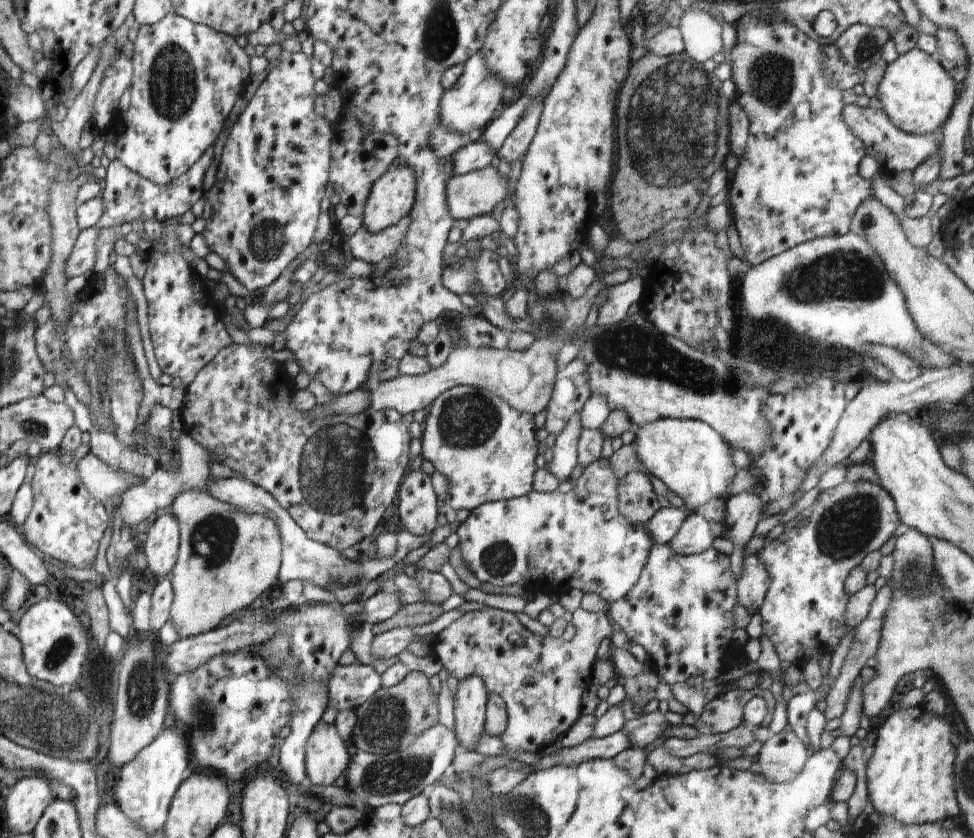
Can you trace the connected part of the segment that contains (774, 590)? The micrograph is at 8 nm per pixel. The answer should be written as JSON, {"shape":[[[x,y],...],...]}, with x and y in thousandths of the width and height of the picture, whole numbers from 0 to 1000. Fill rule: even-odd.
{"shape":[[[868,573],[863,579],[844,586],[835,601],[831,618],[832,623],[825,630],[813,630],[805,648],[793,646],[775,661],[791,686],[789,706],[778,727],[782,739],[782,758],[795,770],[803,798],[813,794],[825,796],[832,783],[844,783],[871,754],[867,737],[872,715],[868,692],[891,660],[906,654],[925,624],[914,588],[906,579],[889,574],[877,578]]]}

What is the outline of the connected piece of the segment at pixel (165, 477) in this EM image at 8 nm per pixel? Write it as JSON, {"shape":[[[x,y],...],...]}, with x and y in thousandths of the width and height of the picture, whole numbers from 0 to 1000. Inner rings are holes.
{"shape":[[[187,514],[182,523],[181,539],[183,539],[184,558],[179,562],[168,563],[164,558],[160,558],[158,566],[150,573],[133,579],[122,592],[121,605],[123,616],[125,616],[125,625],[129,625],[139,631],[146,621],[150,621],[152,616],[156,616],[158,611],[166,611],[168,606],[176,604],[179,595],[189,586],[195,584],[203,584],[209,588],[216,589],[213,575],[216,568],[216,554],[219,550],[224,551],[223,547],[217,539],[214,539],[206,530],[203,530],[192,516]]]}

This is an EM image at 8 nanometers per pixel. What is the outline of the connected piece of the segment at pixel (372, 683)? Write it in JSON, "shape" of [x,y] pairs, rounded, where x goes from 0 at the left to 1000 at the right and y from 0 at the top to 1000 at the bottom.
{"shape":[[[363,790],[357,795],[348,794],[339,811],[339,840],[348,851],[364,848],[373,838],[389,826],[391,807],[382,795]]]}

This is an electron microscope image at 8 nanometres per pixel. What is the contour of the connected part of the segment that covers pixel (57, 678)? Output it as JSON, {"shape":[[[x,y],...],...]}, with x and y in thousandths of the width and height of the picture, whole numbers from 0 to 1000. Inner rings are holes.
{"shape":[[[43,715],[33,722],[23,735],[18,761],[24,770],[28,800],[33,809],[53,815],[55,819],[78,816],[84,792],[90,783],[90,757],[76,735],[76,730],[62,716]]]}

